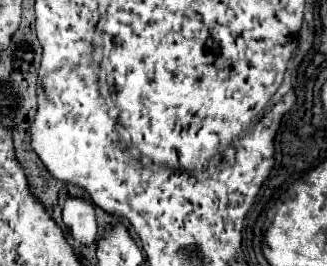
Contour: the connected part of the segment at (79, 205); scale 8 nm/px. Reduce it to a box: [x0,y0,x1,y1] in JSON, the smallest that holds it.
[63,200,97,246]

